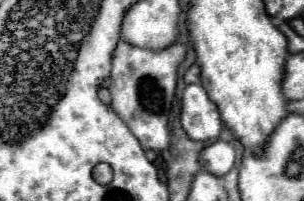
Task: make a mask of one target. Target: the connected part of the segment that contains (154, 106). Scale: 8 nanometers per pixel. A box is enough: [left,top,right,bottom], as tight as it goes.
[111,42,185,152]

